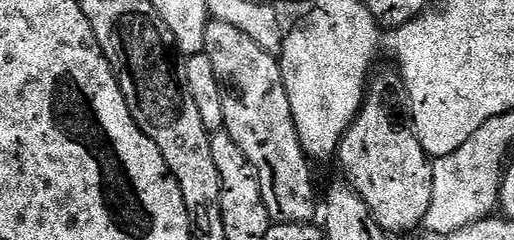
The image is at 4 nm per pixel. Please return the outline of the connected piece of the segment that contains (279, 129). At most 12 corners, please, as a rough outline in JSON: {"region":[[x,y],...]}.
{"region":[[211,19],[224,131],[271,221],[314,217],[279,57]]}

